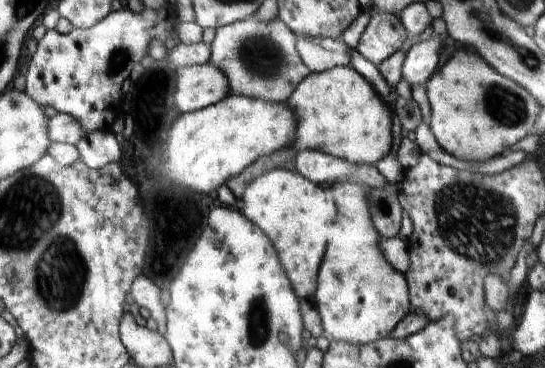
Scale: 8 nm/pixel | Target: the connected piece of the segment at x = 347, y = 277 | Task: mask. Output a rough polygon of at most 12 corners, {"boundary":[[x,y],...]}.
{"boundary":[[368,188],[338,208],[318,296],[326,342],[388,338],[412,308],[378,248]]}

